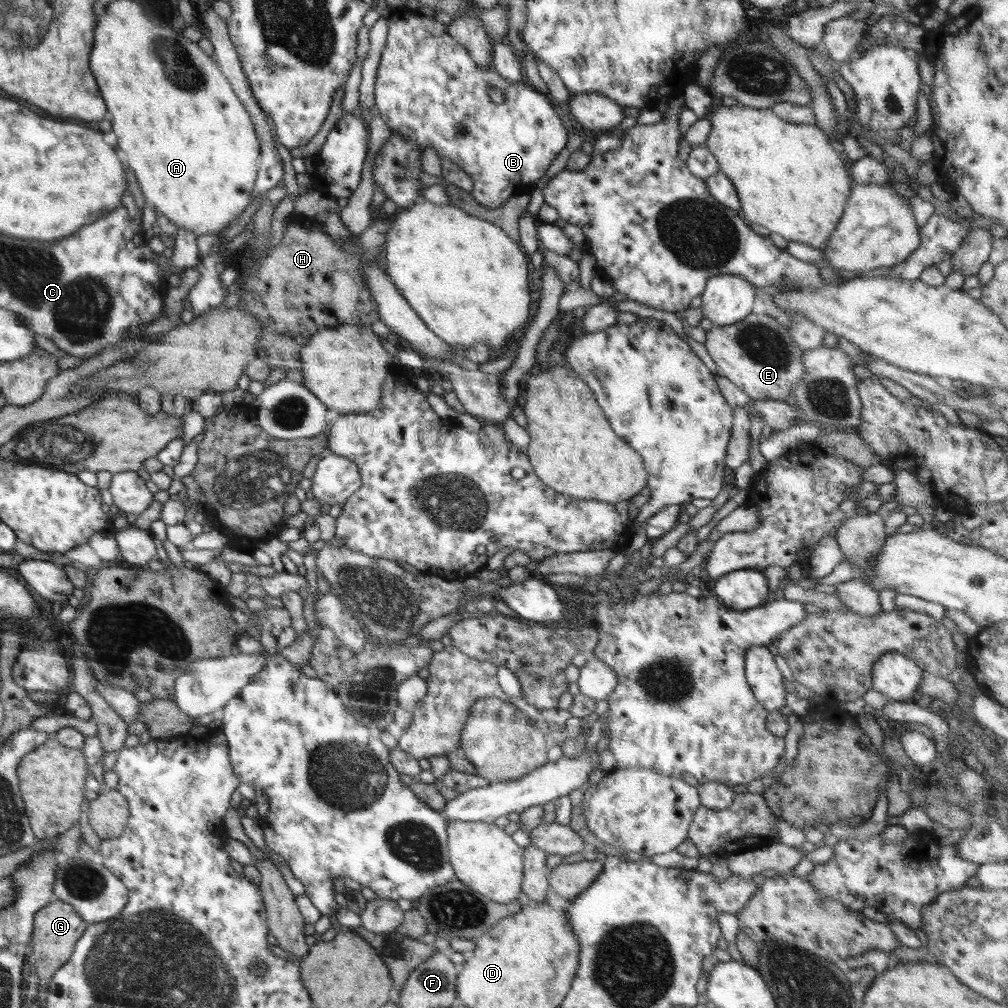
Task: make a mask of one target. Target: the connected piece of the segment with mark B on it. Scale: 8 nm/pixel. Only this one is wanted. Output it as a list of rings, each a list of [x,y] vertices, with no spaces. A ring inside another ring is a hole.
[[[407,9],[396,11],[387,18],[387,22],[388,32],[386,44],[384,50],[382,50],[382,54],[380,54],[378,68],[376,68],[374,90],[375,106],[380,111],[380,117],[382,117],[384,123],[390,129],[394,129],[395,132],[407,138],[407,140],[413,140],[413,142],[420,144],[423,147],[423,151],[426,147],[432,147],[440,159],[446,157],[450,159],[452,163],[456,163],[458,167],[462,168],[473,181],[474,190],[470,193],[472,198],[481,206],[488,208],[488,210],[503,206],[514,195],[530,195],[535,189],[538,180],[544,177],[553,160],[558,157],[562,150],[566,148],[566,144],[568,144],[570,134],[568,130],[564,128],[564,124],[560,116],[556,113],[556,110],[552,107],[551,101],[546,95],[540,93],[532,85],[528,84],[526,79],[520,82],[508,82],[508,80],[502,78],[502,76],[496,72],[494,64],[492,64],[488,70],[482,70],[482,68],[470,58],[470,54],[466,52],[466,48],[462,48],[462,45],[459,45],[458,42],[450,36],[446,25],[436,20],[434,17],[427,18],[422,11],[408,11]],[[489,88],[490,90],[492,90],[492,88],[500,90],[500,92],[504,94],[504,102],[500,104],[492,102],[488,95]]]

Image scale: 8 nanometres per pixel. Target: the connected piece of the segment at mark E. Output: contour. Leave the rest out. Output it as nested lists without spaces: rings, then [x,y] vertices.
[[[750,313],[744,320],[740,320],[736,324],[730,324],[730,326],[713,326],[706,332],[705,346],[718,368],[717,373],[720,376],[726,376],[742,392],[745,392],[750,398],[755,400],[774,399],[789,401],[794,386],[806,374],[806,367],[802,366],[802,354],[804,354],[804,350],[794,343],[790,331],[780,325],[770,315]]]

